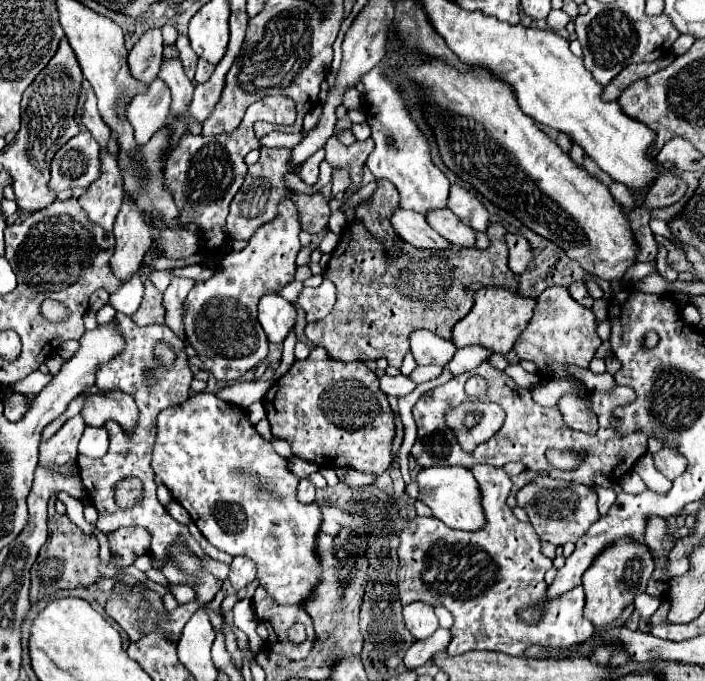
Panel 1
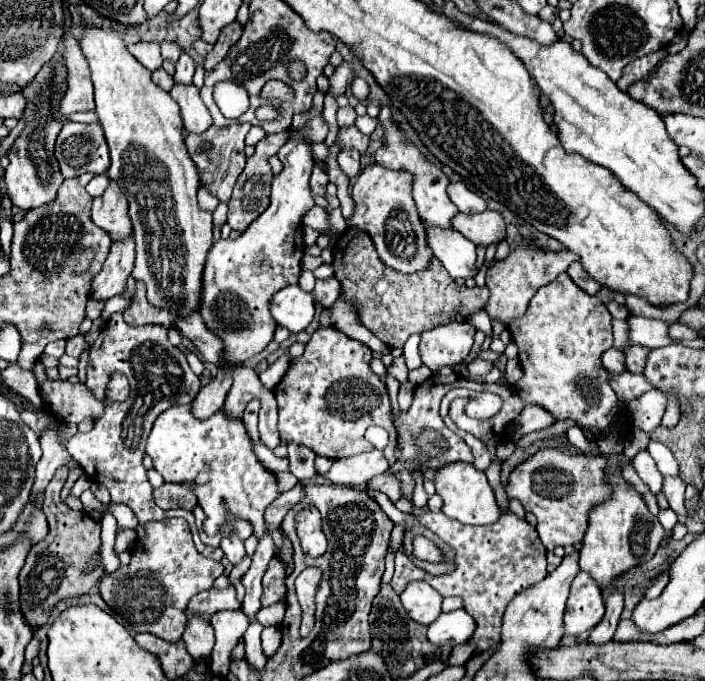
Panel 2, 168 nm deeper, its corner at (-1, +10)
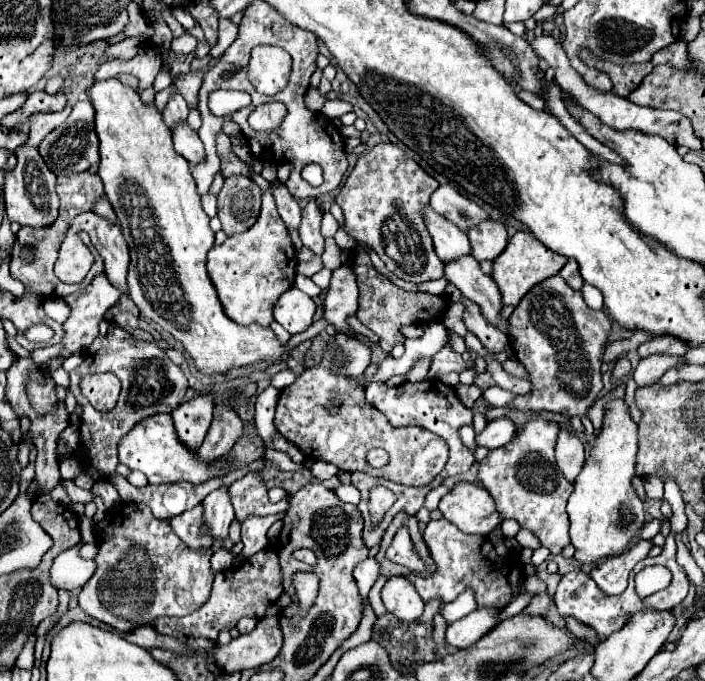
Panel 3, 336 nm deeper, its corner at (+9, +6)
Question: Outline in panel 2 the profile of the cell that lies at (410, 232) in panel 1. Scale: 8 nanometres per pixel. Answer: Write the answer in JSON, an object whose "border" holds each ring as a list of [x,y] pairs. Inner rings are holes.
{"border":[[[424,223],[424,227],[426,227],[426,233],[428,233],[426,239],[428,239],[430,247],[434,249],[434,255],[442,261],[442,265],[446,267],[446,271],[450,273],[452,279],[476,277],[476,273],[478,273],[476,271],[476,245],[470,239],[466,239],[458,231],[444,231],[444,229],[438,229],[438,227],[430,229],[426,223]]]}

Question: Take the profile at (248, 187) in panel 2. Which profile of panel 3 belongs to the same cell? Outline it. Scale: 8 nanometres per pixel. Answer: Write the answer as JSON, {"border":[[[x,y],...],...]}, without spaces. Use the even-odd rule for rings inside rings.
{"border":[[[232,175],[226,179],[218,195],[218,219],[228,237],[250,229],[252,223],[256,223],[260,213],[260,195],[260,187],[250,177]]]}

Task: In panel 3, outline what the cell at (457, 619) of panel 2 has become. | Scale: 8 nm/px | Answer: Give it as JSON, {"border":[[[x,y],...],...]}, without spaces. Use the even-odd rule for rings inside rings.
{"border":[[[482,609],[472,611],[470,615],[448,623],[446,627],[446,641],[456,649],[466,649],[474,645],[482,635],[486,635],[498,623],[498,611]]]}

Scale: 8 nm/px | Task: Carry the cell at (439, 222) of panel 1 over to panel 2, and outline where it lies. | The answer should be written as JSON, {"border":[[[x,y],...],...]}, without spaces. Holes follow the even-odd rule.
{"border":[[[482,211],[478,215],[458,213],[454,217],[454,229],[468,237],[472,243],[490,247],[506,239],[506,223],[498,211]]]}

